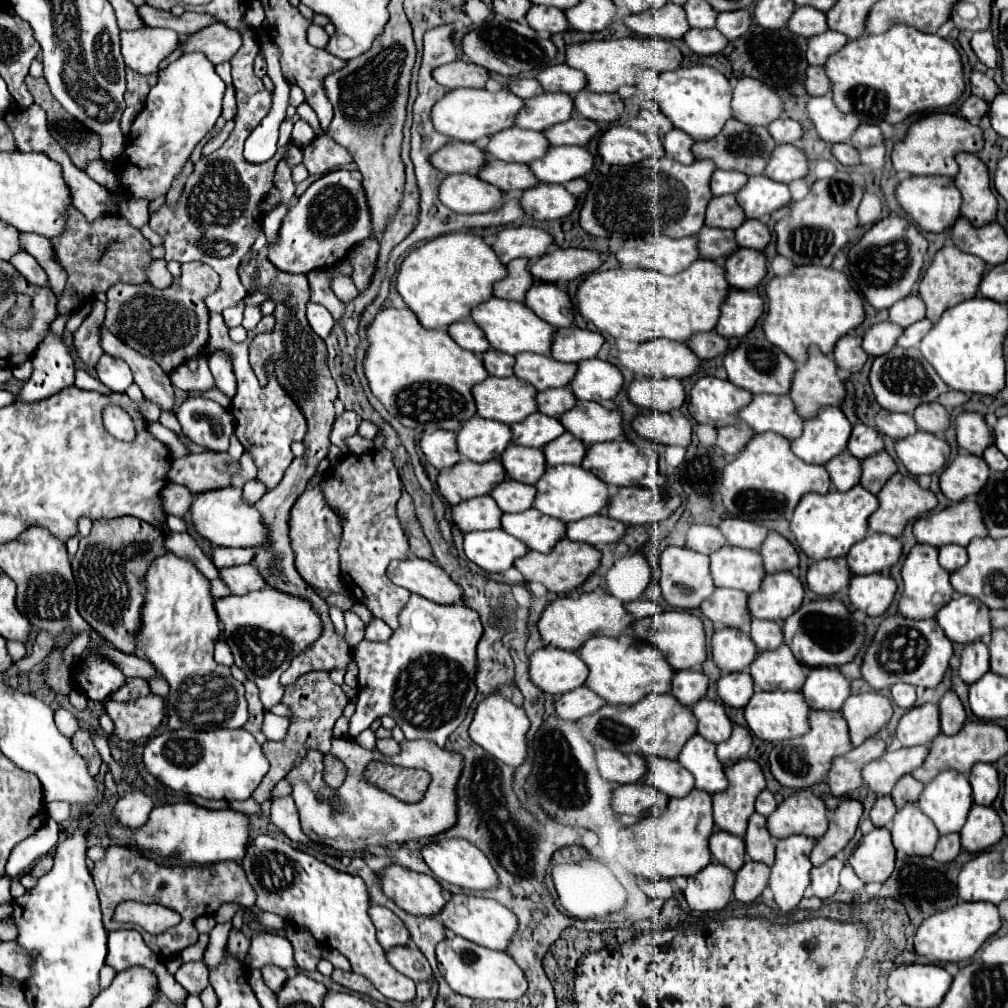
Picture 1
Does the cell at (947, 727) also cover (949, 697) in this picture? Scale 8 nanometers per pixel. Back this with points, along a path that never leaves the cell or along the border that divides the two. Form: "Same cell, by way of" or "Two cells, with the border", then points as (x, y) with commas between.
Same cell, by way of (946, 712)

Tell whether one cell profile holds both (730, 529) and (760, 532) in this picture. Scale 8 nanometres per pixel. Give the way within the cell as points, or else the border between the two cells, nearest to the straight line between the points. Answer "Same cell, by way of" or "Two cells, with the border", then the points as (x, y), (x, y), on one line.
Same cell, by way of (734, 527)

